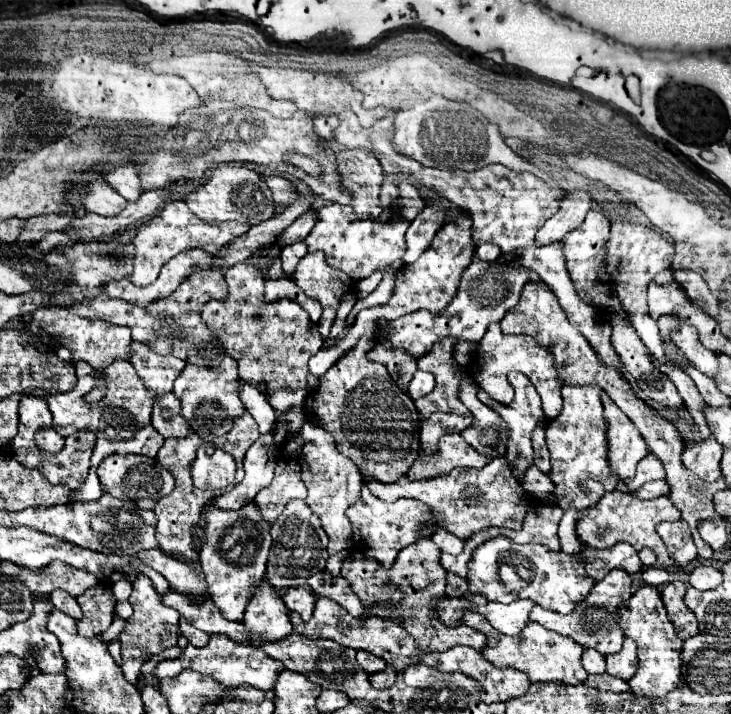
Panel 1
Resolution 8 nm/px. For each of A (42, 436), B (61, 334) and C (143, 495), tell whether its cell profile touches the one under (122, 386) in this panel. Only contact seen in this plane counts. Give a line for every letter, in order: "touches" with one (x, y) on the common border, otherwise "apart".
A: touches (57, 432)
B: touches (101, 369)
C: touches (119, 454)

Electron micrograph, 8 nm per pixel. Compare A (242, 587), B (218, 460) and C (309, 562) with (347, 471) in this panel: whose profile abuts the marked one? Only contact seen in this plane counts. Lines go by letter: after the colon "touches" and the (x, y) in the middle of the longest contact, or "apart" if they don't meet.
A: apart
B: apart
C: touches (321, 525)

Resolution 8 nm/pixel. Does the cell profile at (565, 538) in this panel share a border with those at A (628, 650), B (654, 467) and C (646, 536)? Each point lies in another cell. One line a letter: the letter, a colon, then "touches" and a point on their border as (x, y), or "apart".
A: apart
B: apart
C: touches (575, 531)

